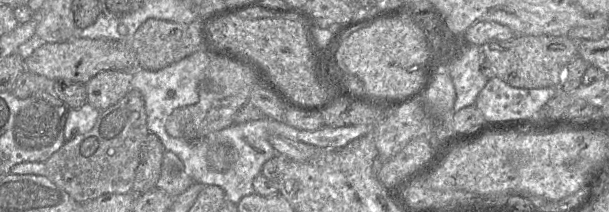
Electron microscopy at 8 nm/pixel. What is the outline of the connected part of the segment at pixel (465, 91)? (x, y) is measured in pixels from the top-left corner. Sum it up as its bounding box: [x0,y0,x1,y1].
[448,46,488,113]

